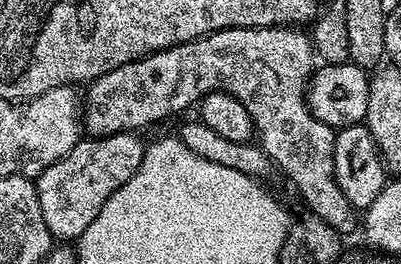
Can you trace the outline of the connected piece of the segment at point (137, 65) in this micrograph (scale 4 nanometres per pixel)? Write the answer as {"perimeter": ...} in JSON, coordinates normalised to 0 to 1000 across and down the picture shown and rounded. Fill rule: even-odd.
{"perimeter":[[[584,102],[581,110],[561,110],[559,117],[536,117],[526,133],[514,133],[499,148],[484,148],[469,163],[454,163],[439,178],[424,178],[409,193],[387,193],[377,208],[364,208],[349,223],[322,231],[312,246],[302,246],[292,261],[282,261],[272,277],[262,277],[252,292],[242,292],[234,314],[224,318],[212,345],[212,402],[202,420],[202,466],[212,485],[214,508],[227,519],[254,519],[262,511],[289,511],[304,496],[329,504],[344,500],[344,481],[377,481],[384,466],[397,466],[404,451],[416,451],[424,436],[446,436],[464,405],[484,409],[496,379],[516,356],[519,345],[559,345],[581,367],[591,367],[591,383],[601,383],[601,398],[611,398],[611,413],[621,428],[621,443],[636,477],[636,511],[641,515],[643,553],[653,557],[663,587],[676,602],[678,621],[688,636],[696,633],[736,689],[736,708],[746,720],[751,750],[766,765],[763,795],[773,811],[788,814],[810,837],[815,852],[825,852],[830,867],[845,875],[848,890],[865,898],[875,871],[888,871],[890,814],[875,780],[875,765],[860,746],[860,731],[850,731],[850,701],[840,701],[840,670],[830,640],[830,549],[835,545],[838,485],[810,473],[810,458],[791,458],[786,436],[776,420],[776,402],[766,394],[766,352],[771,341],[771,303],[788,265],[791,212],[786,205],[786,170],[776,155],[773,129],[763,114],[723,102]]]}

